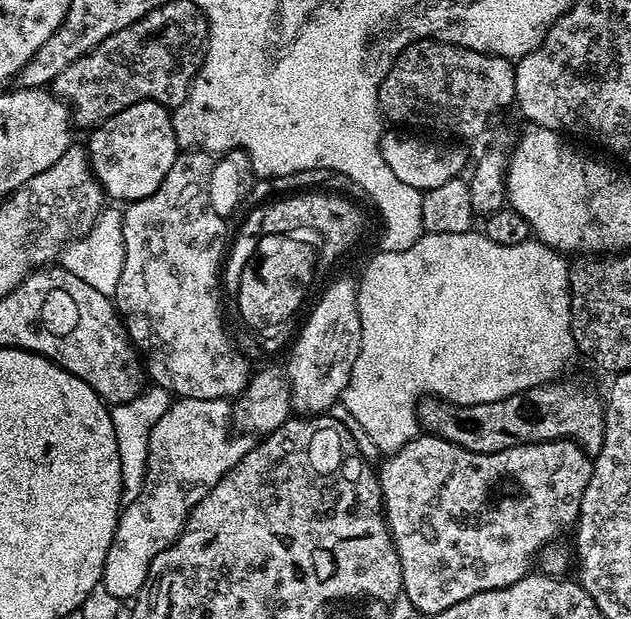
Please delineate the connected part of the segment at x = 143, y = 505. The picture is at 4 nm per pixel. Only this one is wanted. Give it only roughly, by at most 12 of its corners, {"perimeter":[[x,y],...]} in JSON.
{"perimeter":[[179,398],[153,426],[101,587],[138,596],[153,558],[245,454],[231,400]]}

